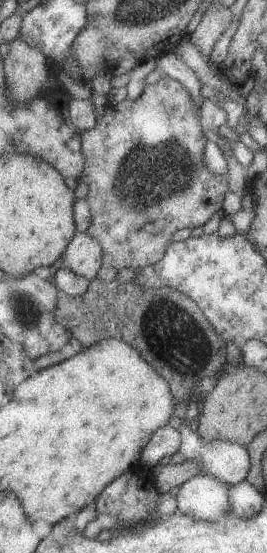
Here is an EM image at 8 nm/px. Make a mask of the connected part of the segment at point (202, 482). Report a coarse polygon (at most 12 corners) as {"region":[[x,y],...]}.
{"region":[[199,473],[177,489],[177,508],[201,521],[231,512],[229,487]]}

